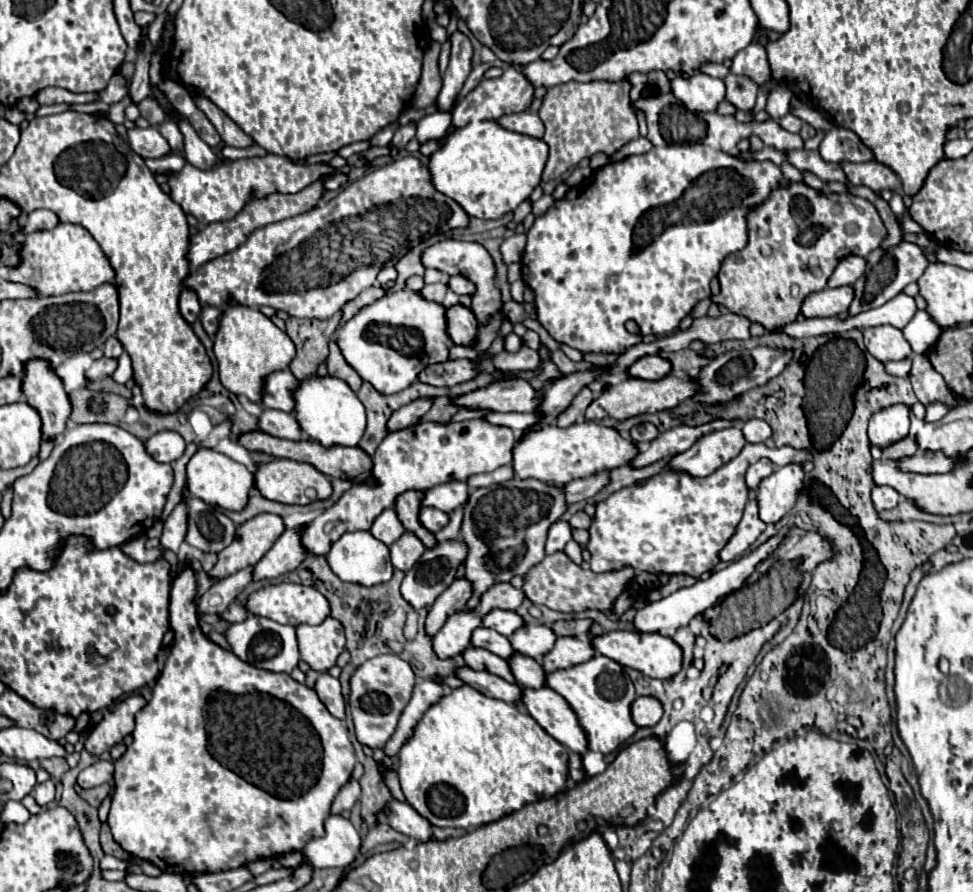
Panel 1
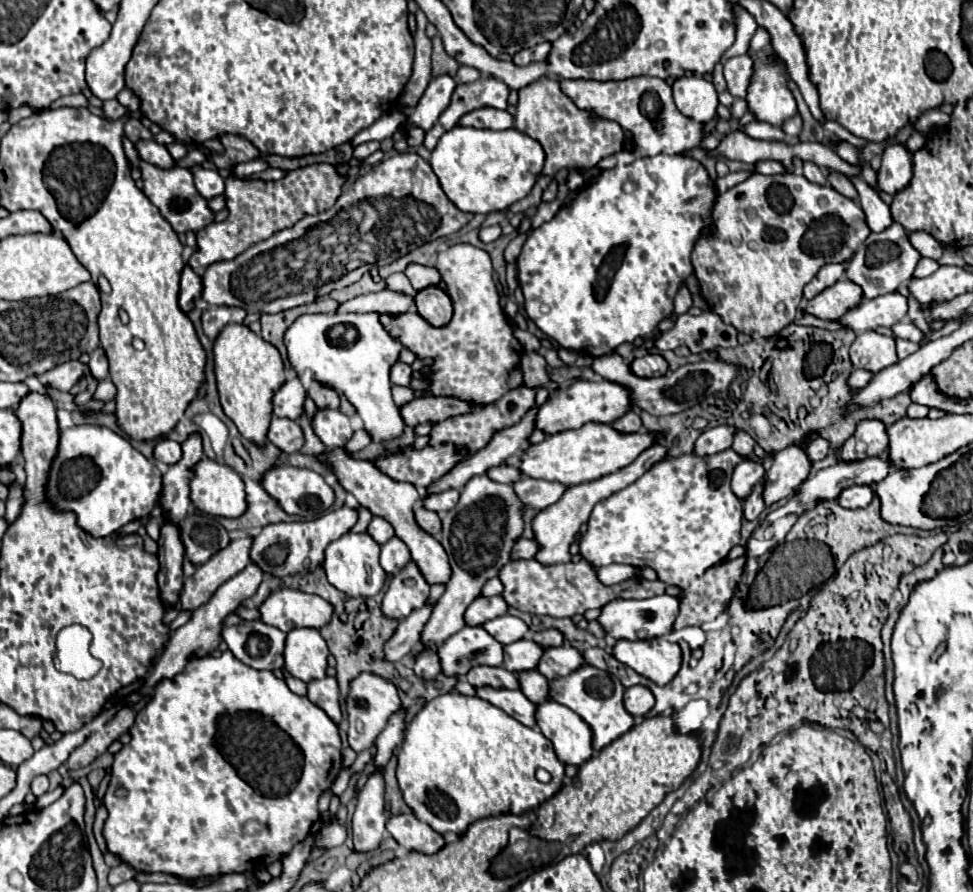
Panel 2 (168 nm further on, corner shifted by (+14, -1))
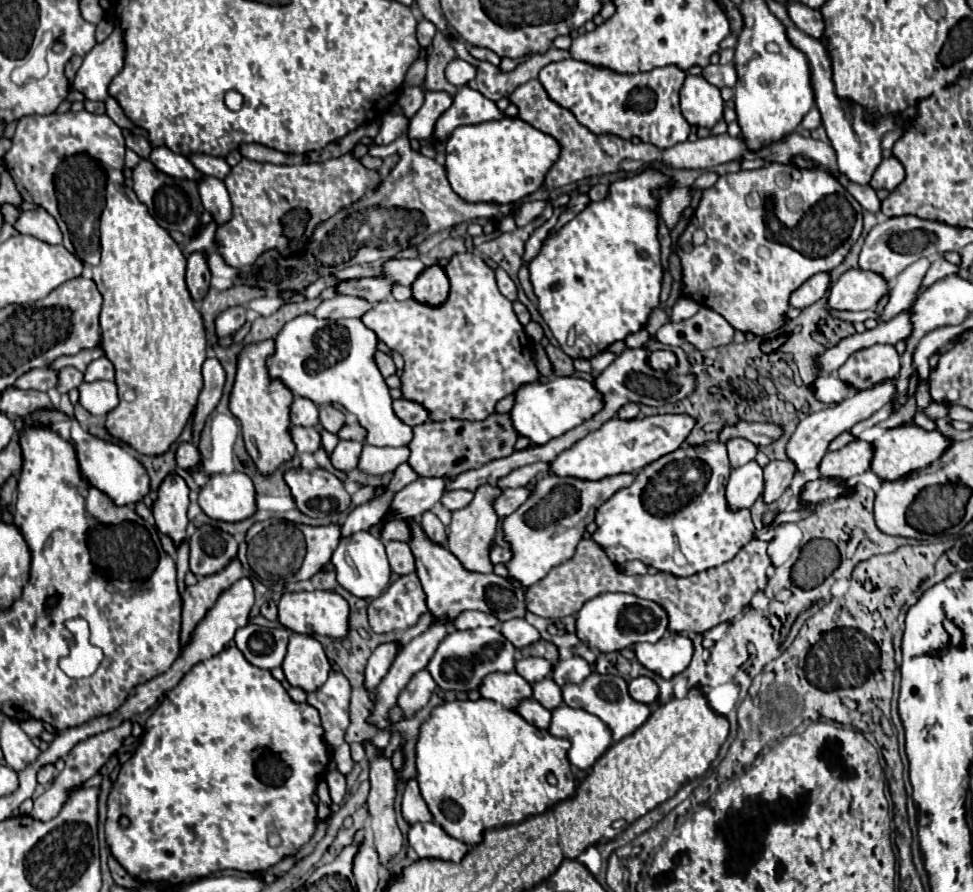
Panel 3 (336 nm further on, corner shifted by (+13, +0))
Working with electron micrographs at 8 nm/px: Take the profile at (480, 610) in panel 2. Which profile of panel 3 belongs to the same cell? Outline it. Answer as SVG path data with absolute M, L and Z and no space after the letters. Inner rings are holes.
M464 610L456 616L454 620L454 628L456 630L466 630L466 628L478 628L478 626L492 626L496 628L500 620L494 614L484 614L478 610Z

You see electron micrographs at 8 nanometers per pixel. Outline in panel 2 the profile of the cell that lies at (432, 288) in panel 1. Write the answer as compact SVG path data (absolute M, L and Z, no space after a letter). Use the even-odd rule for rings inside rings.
M383 289L379 293L359 295L339 305L337 313L405 313L415 311L415 301L409 295Z

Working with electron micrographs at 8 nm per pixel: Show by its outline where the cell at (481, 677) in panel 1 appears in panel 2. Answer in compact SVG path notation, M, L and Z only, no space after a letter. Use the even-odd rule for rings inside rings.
M483 687L477 689L477 697L493 703L495 707L503 709L507 715L515 717L519 723L527 727L535 727L535 709L537 705L531 703L519 689L509 691L509 689L493 689L493 687Z

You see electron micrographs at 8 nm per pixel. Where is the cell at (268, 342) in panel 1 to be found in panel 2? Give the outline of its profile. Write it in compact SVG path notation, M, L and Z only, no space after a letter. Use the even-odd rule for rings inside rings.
M227 325L215 341L215 375L225 415L237 425L239 433L265 447L269 421L273 419L273 393L285 383L285 365L279 351L255 335L247 325Z

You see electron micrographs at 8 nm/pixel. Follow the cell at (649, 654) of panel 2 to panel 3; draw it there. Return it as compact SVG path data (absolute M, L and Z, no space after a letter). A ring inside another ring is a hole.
M680 634L664 636L656 644L634 644L632 650L644 668L652 670L664 680L670 680L672 676L686 670L694 652L692 642Z

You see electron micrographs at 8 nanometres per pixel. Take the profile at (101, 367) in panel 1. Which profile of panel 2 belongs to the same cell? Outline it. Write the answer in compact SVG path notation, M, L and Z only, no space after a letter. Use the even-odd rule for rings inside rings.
M67 361L65 365L57 365L57 369L49 369L49 373L39 375L39 381L45 387L53 387L59 391L69 391L79 377L91 377L89 367L79 361Z

